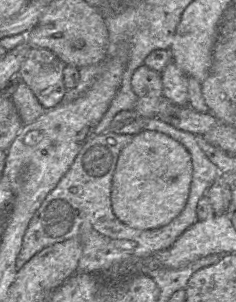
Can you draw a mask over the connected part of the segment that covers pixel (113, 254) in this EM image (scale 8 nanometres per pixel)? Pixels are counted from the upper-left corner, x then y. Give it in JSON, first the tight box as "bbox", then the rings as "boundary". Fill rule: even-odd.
{"bbox":[17,119,219,272],"boundary":[[[143,119],[139,121],[139,126],[143,127],[143,130],[167,134],[189,151],[193,163],[192,182],[182,211],[168,224],[154,229],[136,229],[119,220],[112,209],[112,180],[120,153],[131,143],[135,135],[113,132],[92,135],[77,154],[68,171],[32,216],[17,256],[17,270],[43,248],[70,238],[77,238],[82,245],[78,271],[105,272],[108,268],[121,266],[126,260],[145,260],[144,258],[168,249],[185,230],[197,222],[197,204],[219,173],[218,168],[208,161],[200,147],[202,137],[177,129],[164,120]]]}

